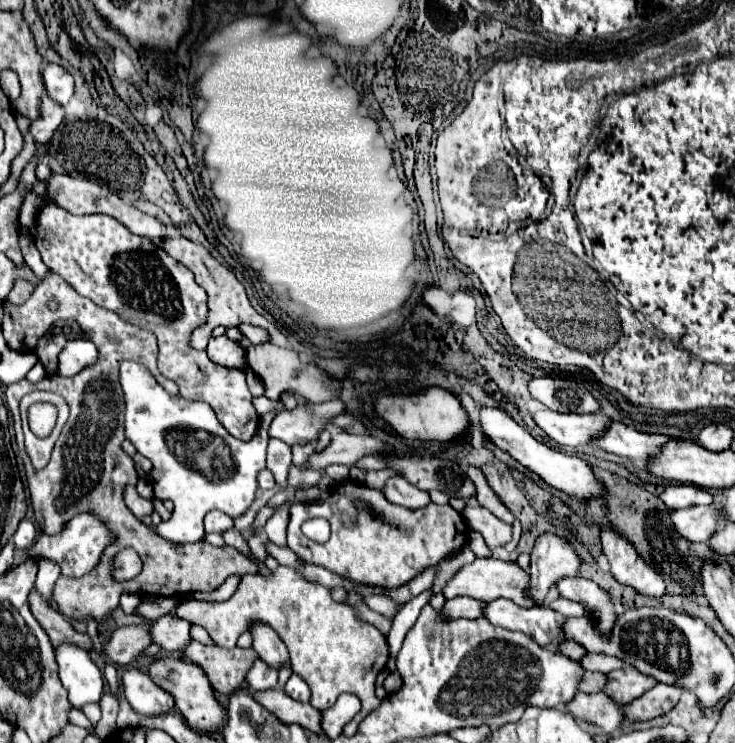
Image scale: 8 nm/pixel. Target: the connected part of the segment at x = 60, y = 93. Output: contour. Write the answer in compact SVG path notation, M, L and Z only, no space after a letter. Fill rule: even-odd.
M43 64L43 86L59 106L65 106L73 96L73 76L59 64Z

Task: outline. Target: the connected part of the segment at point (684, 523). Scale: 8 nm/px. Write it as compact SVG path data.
M693 506L687 510L673 510L669 514L671 526L675 528L677 536L683 536L689 542L703 542L713 536L717 530L719 520L719 506Z

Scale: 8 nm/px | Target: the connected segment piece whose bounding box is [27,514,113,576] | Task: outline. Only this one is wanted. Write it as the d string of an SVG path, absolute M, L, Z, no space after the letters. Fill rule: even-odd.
M77 514L73 520L69 520L65 524L63 532L59 532L55 536L43 534L41 538L37 538L37 542L31 548L27 548L27 558L53 560L61 568L63 576L83 576L99 564L99 558L101 558L105 546L111 542L113 542L113 534L109 532L109 528L105 524L101 524L91 514Z

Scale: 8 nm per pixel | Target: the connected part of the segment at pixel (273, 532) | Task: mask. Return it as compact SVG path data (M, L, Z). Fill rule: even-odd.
M283 502L279 506L279 510L267 520L267 526L265 526L265 532L267 532L267 538L279 546L285 546L285 532L287 532L287 520L289 520L289 506L291 502Z

